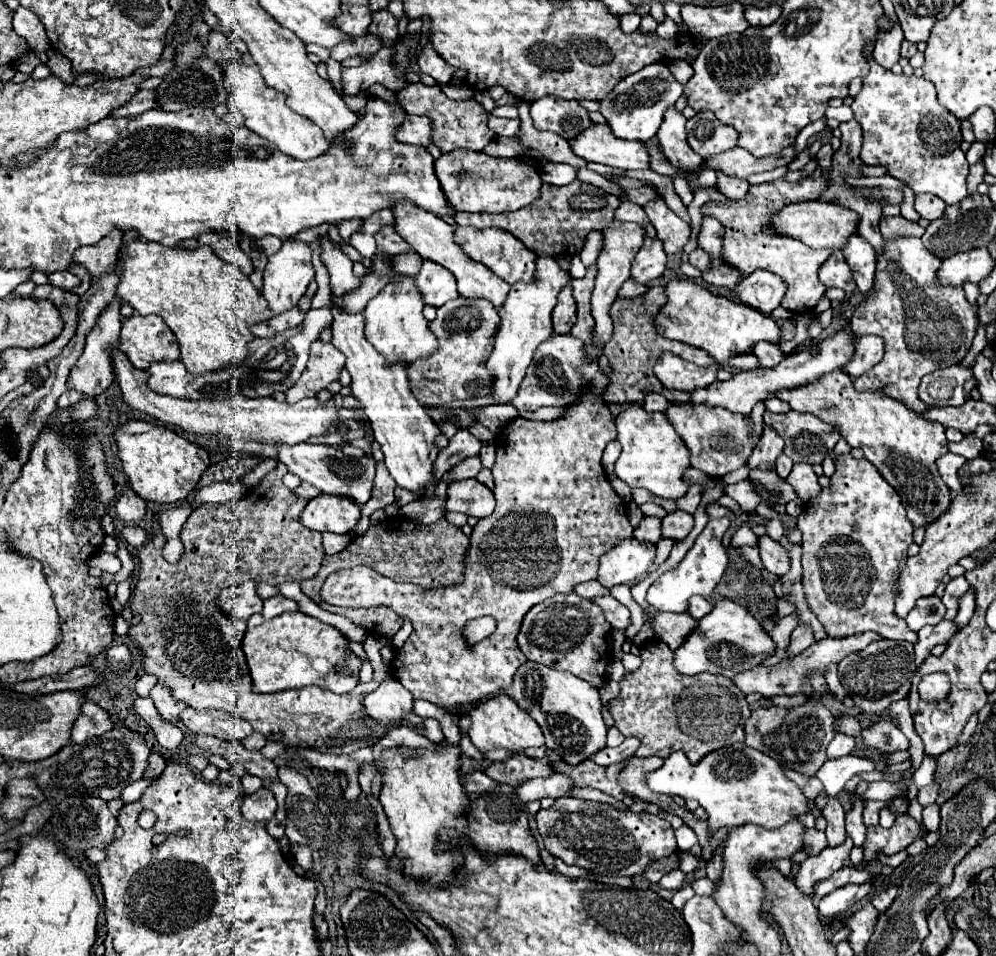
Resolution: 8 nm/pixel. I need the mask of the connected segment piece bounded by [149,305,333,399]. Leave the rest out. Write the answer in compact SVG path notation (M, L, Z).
M331 305L323 309L309 309L305 321L293 329L277 333L275 337L255 339L249 345L249 355L243 363L231 365L223 371L213 371L205 375L187 373L181 361L157 361L149 365L149 389L185 399L227 399L227 397L269 397L275 391L287 391L303 373L309 359L309 345L317 341L319 333L333 321Z

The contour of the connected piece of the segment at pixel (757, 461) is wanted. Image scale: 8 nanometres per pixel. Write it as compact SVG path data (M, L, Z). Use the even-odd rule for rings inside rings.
M771 425L763 427L763 439L753 449L749 457L749 467L761 467L761 469L775 469L775 459L783 453L783 439L771 429Z

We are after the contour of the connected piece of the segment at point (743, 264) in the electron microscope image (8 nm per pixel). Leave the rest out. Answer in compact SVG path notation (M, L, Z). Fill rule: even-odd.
M830 144L823 145L819 149L816 155L822 171L819 179L803 179L799 183L789 183L785 179L777 179L777 181L769 181L769 183L761 183L761 185L751 185L743 199L737 199L737 201L731 201L731 199L709 201L707 205L701 207L703 215L711 215L725 225L725 237L723 237L723 257L725 257L725 261L729 265L741 269L745 275L753 273L755 269L767 269L767 271L783 277L787 281L789 289L787 289L787 295L783 297L781 305L785 309L791 309L791 311L797 311L797 313L811 311L817 305L819 297L825 293L827 287L817 279L817 269L821 267L821 263L827 257L823 257L821 251L807 249L801 241L793 241L793 239L787 239L787 237L773 235L767 229L767 223L769 223L769 217L775 211L779 211L783 205L797 203L797 201L807 201L807 199L817 199L821 195L821 191L827 187L827 180L823 175L831 169L832 154L833 150Z

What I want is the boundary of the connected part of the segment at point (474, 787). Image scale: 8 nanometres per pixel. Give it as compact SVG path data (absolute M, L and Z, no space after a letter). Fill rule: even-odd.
M473 771L465 781L463 787L467 793L485 793L485 791L493 791L497 787L495 781L491 781L491 777L487 777L481 771Z

